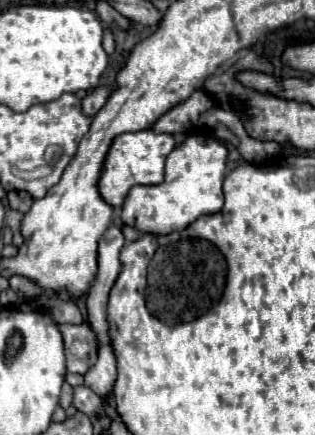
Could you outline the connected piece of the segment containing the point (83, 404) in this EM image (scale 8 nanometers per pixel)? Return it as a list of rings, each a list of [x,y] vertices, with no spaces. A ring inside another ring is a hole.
[[[79,385],[75,387],[75,395],[73,395],[73,405],[77,407],[77,411],[87,413],[87,415],[103,415],[103,401],[99,395],[95,395],[89,387]]]

